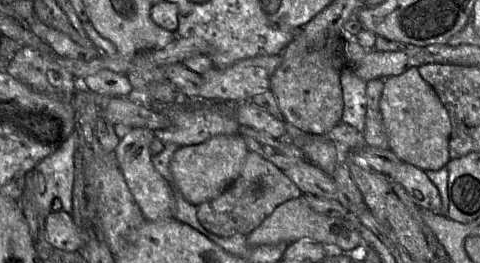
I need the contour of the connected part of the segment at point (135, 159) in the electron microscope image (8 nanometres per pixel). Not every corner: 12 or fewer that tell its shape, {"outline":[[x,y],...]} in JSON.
{"outline":[[132,128],[113,151],[147,221],[172,217],[173,188],[152,163],[156,132]]}

